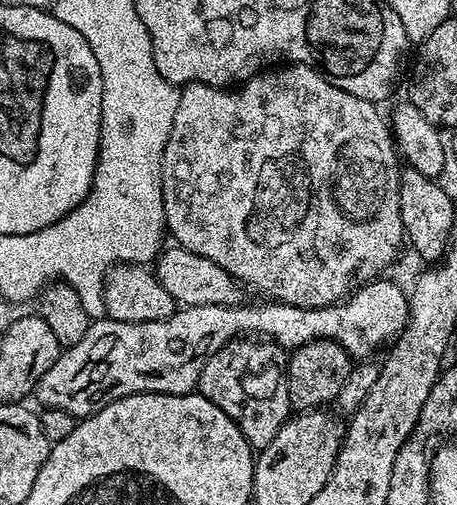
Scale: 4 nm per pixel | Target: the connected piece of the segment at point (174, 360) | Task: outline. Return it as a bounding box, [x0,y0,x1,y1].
[33,280,410,420]

